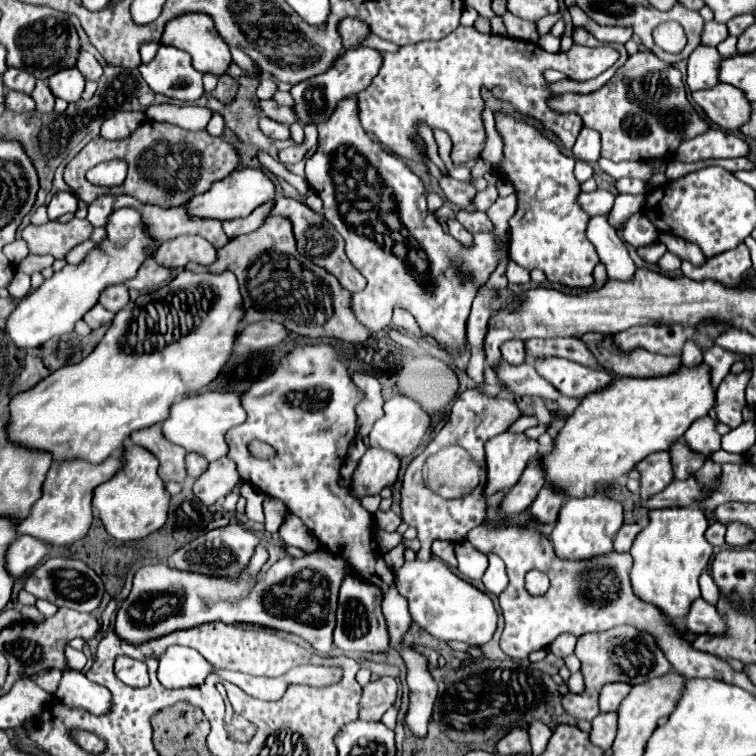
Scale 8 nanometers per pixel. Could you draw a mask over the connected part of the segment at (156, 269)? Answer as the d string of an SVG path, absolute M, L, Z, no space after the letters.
M148 260L148 264L144 264L144 268L140 268L136 278L128 280L126 286L140 290L140 292L154 292L154 290L166 286L168 282L170 282L168 268L160 268L154 260Z

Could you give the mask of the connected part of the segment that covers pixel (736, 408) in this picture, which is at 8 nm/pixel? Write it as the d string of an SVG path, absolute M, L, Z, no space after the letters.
M744 370L742 374L728 374L716 390L716 416L730 428L738 428L742 424L742 408L746 406L744 390L750 380L750 372Z

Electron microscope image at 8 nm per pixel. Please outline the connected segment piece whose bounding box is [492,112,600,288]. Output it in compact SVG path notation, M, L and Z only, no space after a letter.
M494 112L496 130L502 136L504 142L504 158L498 166L492 168L492 172L514 186L516 198L518 198L518 210L510 220L510 260L516 262L522 268L534 270L540 268L548 282L562 284L566 288L590 288L594 284L592 272L596 264L600 262L596 256L596 250L592 242L586 238L586 228L590 222L590 216L580 208L578 194L580 194L580 182L574 178L574 158L560 152L556 142L546 138L538 128L532 124L526 124L522 120L516 120L514 116Z

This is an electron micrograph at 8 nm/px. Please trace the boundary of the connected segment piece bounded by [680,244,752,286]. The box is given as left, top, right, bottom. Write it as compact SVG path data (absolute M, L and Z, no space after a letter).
M746 244L736 246L734 250L728 250L720 256L714 256L706 260L702 266L692 266L690 262L682 262L680 270L686 278L692 280L720 280L722 284L738 284L742 274L752 266L750 252Z

